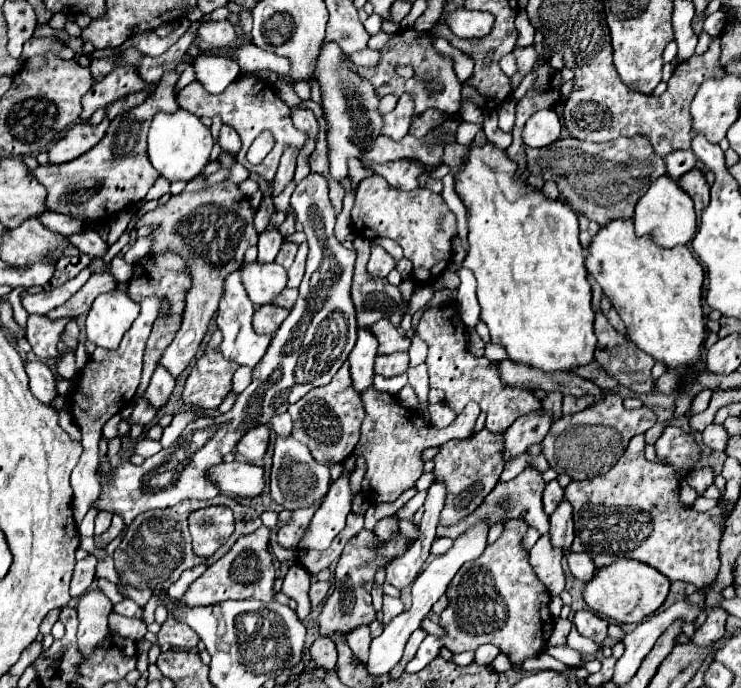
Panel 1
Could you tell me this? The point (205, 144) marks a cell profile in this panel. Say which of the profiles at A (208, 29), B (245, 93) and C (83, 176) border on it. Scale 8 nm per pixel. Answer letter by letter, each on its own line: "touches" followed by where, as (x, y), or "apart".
A: apart
B: touches (190, 112)
C: touches (153, 167)

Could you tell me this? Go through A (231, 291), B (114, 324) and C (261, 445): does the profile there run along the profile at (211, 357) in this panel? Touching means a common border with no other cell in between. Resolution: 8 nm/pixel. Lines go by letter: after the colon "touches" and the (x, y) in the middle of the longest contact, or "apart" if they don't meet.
A: touches (222, 353)
B: apart
C: apart

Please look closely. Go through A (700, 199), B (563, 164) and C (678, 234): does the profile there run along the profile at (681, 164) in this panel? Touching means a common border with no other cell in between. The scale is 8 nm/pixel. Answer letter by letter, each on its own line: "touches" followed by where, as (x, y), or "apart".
A: touches (687, 172)
B: touches (665, 166)
C: touches (670, 177)

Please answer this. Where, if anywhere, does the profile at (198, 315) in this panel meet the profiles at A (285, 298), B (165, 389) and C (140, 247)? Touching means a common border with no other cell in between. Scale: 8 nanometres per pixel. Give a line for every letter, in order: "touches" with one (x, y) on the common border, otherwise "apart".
A: apart
B: touches (166, 370)
C: touches (149, 246)

